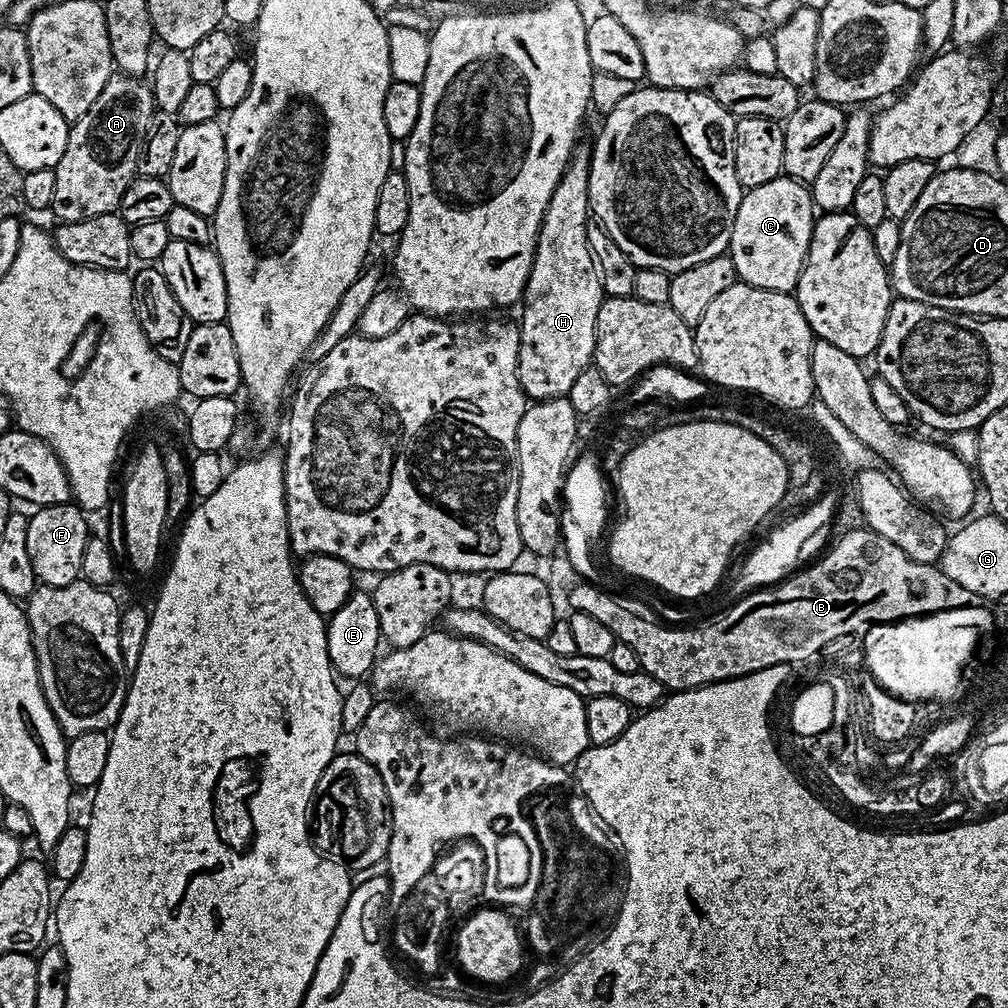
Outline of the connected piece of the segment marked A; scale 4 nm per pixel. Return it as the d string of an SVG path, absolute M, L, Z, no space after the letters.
M114 74L109 78L106 86L102 86L102 94L94 98L94 106L90 106L86 114L71 121L66 150L55 167L54 202L50 212L57 216L57 221L82 222L86 218L98 218L119 209L122 194L126 194L126 186L130 186L130 182L137 176L138 154L142 150L146 126L150 126L150 118L156 111L156 99L147 79L123 74Z

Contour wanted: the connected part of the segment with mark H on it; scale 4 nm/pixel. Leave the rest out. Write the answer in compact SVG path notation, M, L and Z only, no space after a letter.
M577 143L550 198L550 206L546 206L536 239L532 269L524 287L522 304L525 308L518 319L518 378L525 396L532 402L567 396L578 374L593 363L596 354L598 310L606 299L606 293L588 244L588 179L591 165L589 145Z

